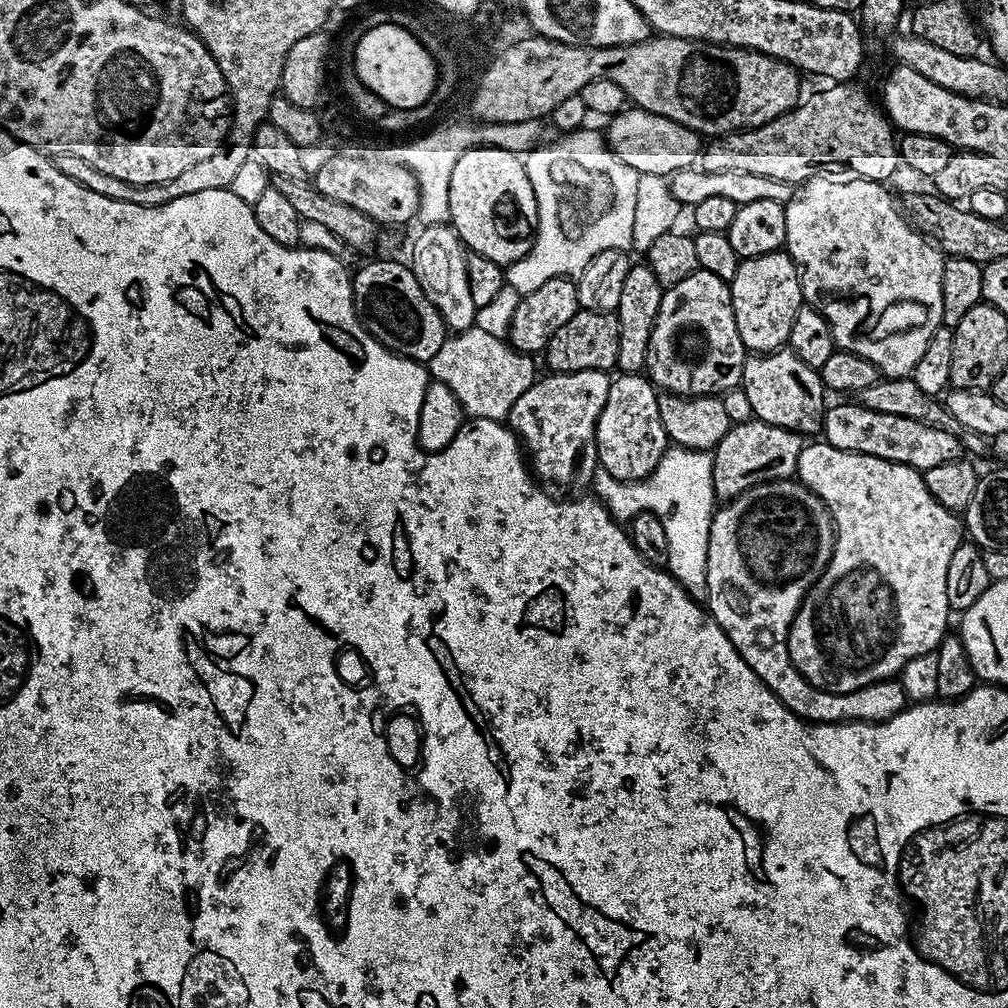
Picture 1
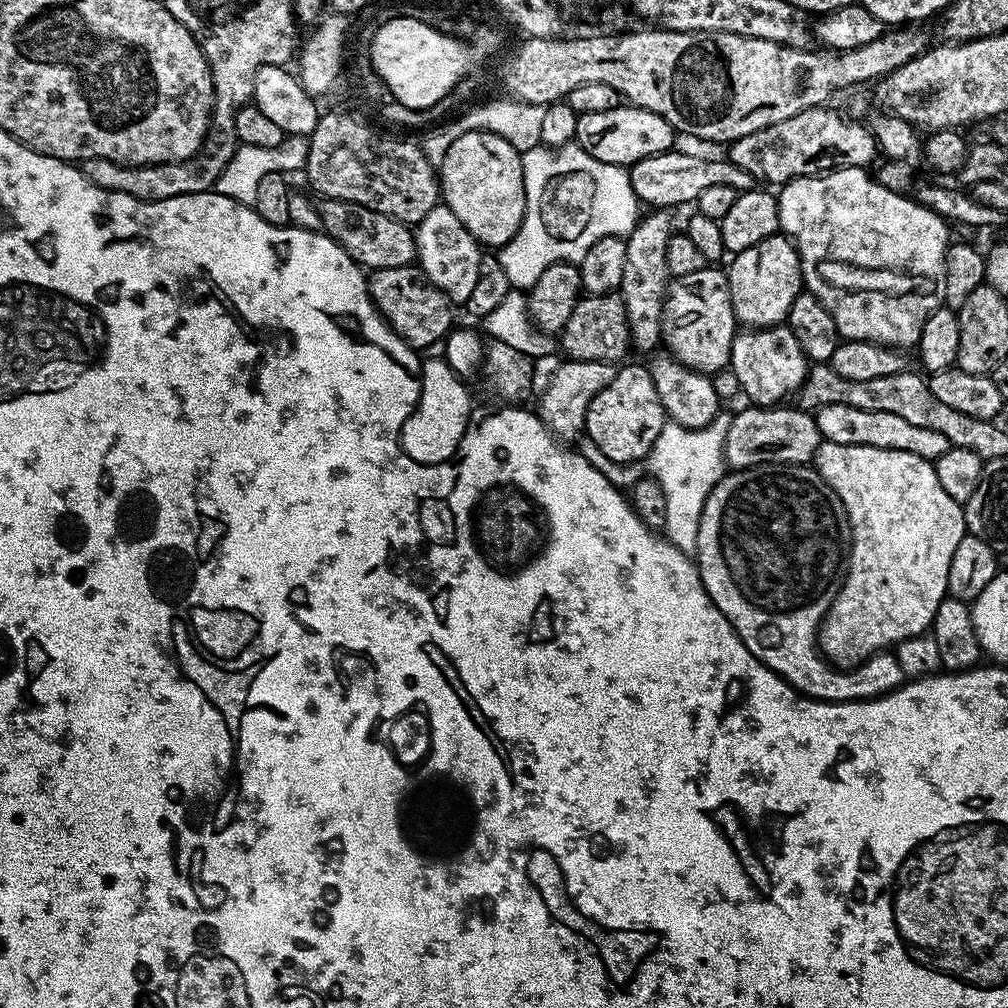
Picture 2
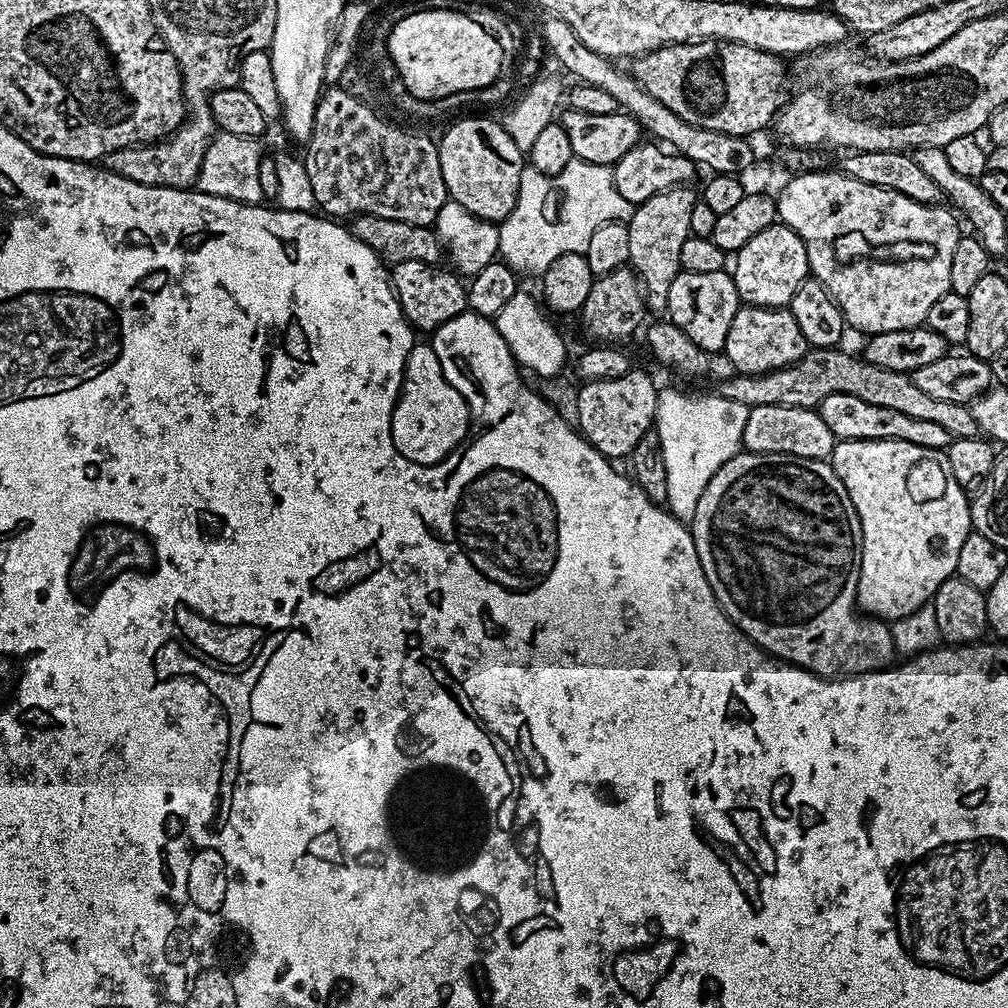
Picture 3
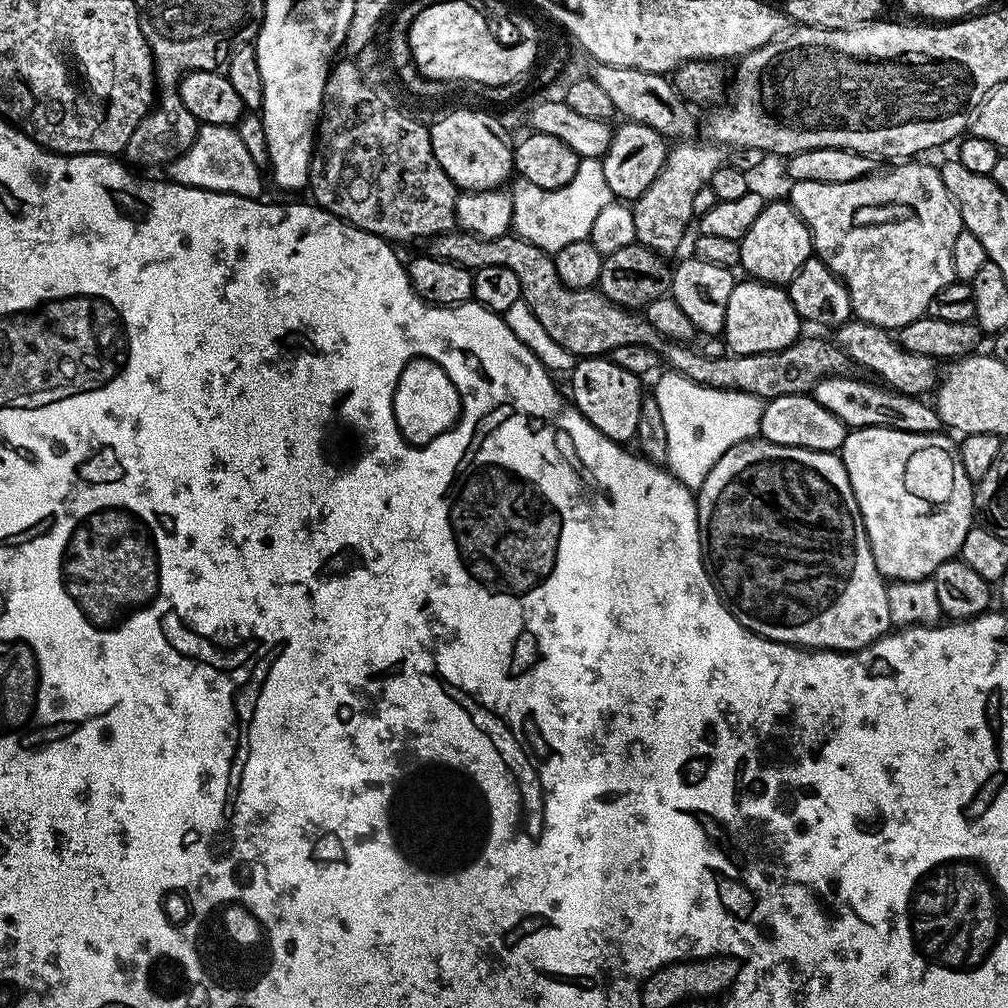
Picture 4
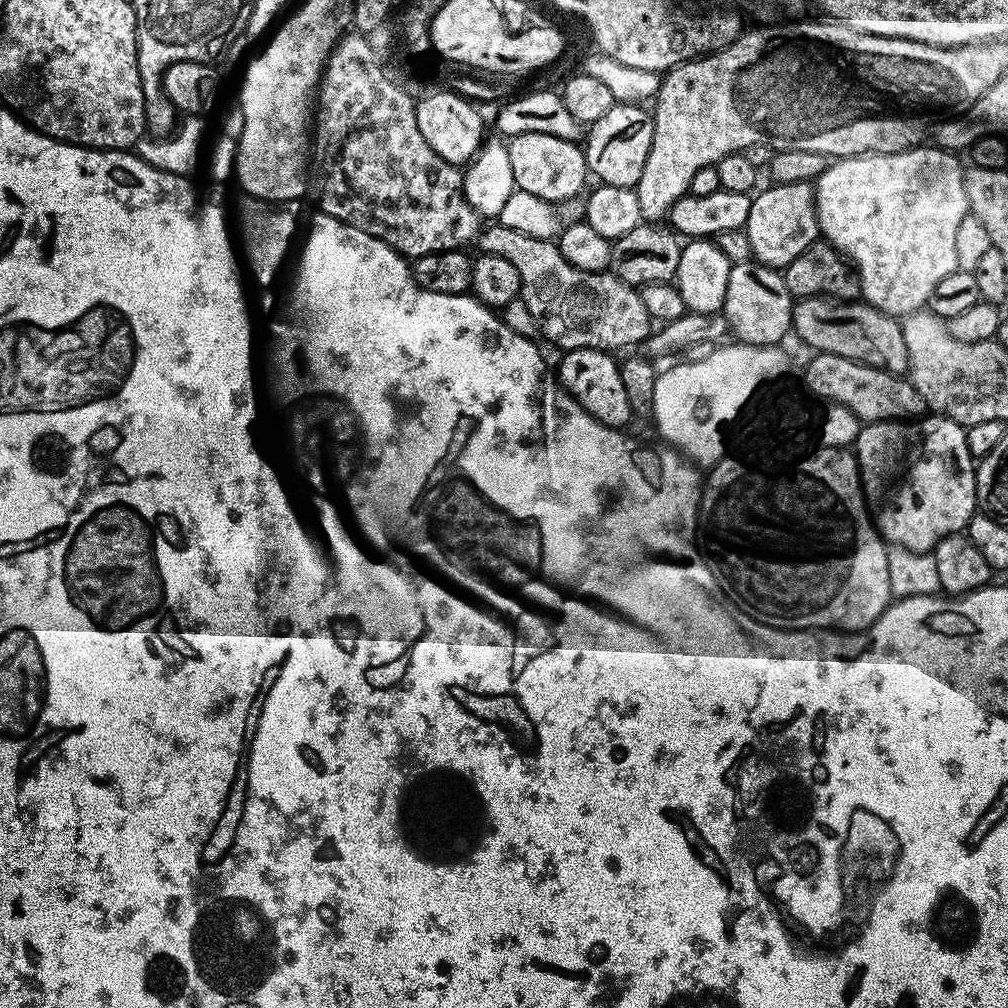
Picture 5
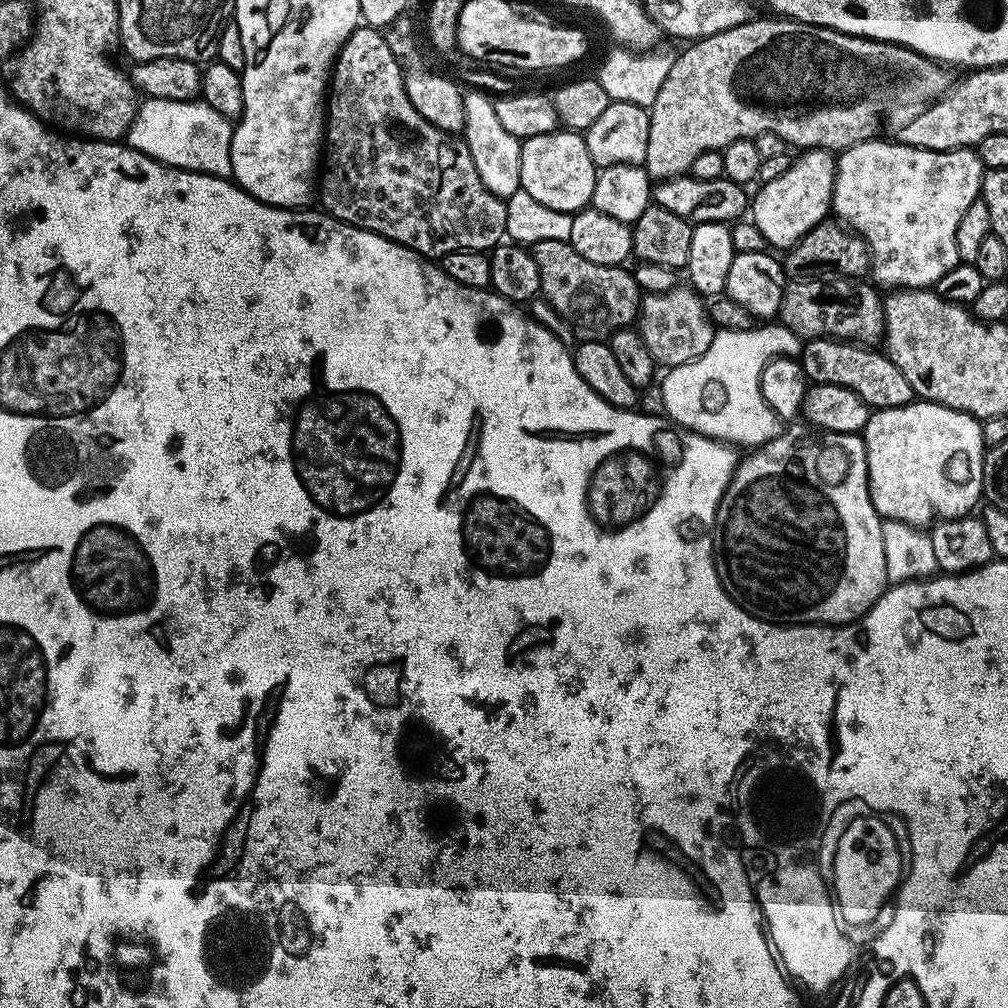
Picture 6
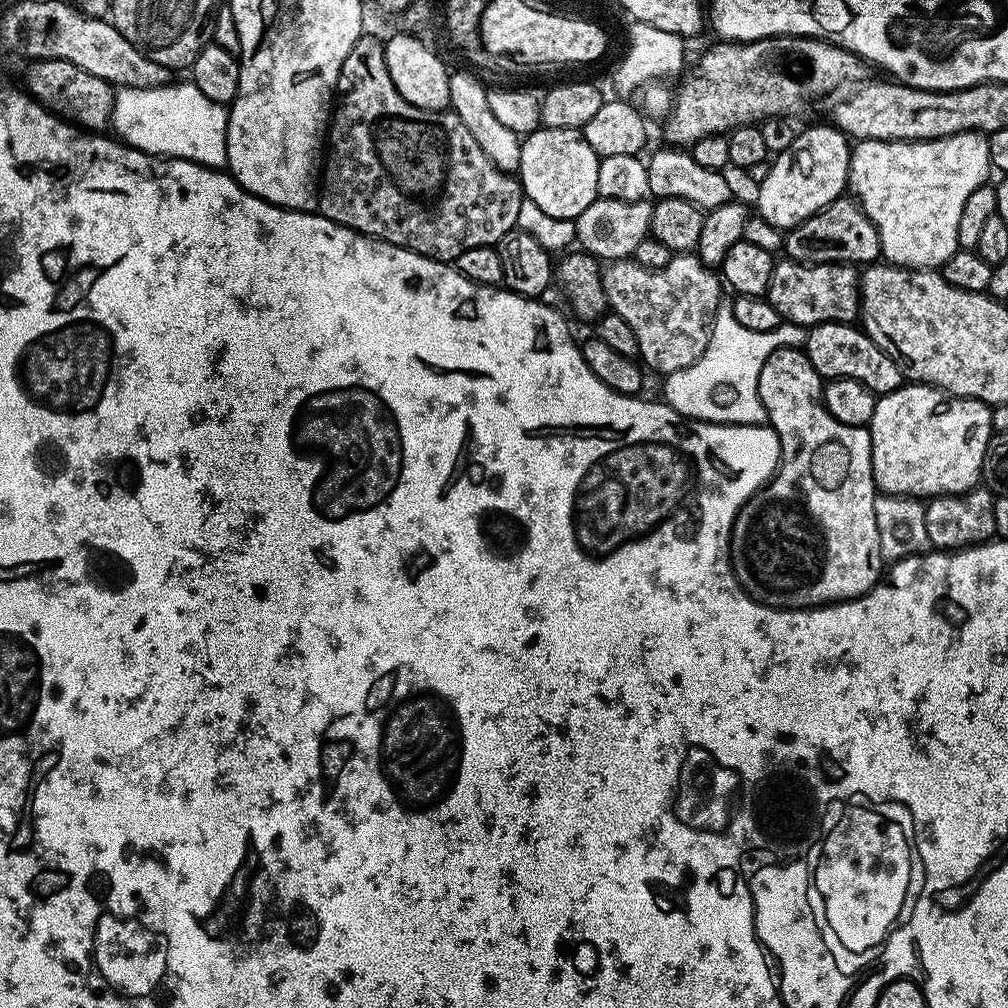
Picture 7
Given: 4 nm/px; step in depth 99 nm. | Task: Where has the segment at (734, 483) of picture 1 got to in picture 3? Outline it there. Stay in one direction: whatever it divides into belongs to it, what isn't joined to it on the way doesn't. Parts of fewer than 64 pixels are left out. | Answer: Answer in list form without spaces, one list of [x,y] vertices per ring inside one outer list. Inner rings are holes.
[[[754,406],[748,409],[746,430],[742,430],[743,447],[749,452],[790,454],[798,458],[828,460],[837,442],[830,426],[822,422],[819,411],[798,406]]]

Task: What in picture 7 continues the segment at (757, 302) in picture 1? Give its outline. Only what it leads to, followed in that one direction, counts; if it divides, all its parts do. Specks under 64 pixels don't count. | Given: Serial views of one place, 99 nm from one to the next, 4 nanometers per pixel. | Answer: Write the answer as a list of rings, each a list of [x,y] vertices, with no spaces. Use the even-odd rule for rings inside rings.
[[[820,124],[805,132],[804,129],[797,131],[794,143],[788,149],[775,153],[769,173],[755,189],[755,211],[775,228],[787,230],[798,226],[845,195],[851,157],[849,137],[835,126],[827,128]]]

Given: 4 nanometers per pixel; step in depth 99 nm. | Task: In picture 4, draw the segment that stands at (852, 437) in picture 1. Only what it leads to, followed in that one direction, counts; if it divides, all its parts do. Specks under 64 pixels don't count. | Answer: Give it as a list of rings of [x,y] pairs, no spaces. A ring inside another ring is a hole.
[[[855,375],[831,376],[812,389],[810,395],[818,402],[818,406],[826,406],[834,418],[843,422],[844,427],[854,428],[889,428],[890,430],[906,430],[910,434],[930,434],[940,432],[942,425],[940,416],[927,399],[918,396],[903,396],[893,392],[887,386],[868,380],[856,380]]]

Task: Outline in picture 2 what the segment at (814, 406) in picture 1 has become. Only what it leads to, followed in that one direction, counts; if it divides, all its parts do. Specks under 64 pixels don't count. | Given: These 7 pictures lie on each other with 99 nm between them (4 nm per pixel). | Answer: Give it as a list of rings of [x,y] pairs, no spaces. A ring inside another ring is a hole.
[[[787,326],[775,328],[748,328],[737,331],[732,343],[732,363],[734,372],[743,395],[749,396],[756,406],[780,406],[788,395],[799,393],[808,376],[810,361],[798,346],[798,338]]]

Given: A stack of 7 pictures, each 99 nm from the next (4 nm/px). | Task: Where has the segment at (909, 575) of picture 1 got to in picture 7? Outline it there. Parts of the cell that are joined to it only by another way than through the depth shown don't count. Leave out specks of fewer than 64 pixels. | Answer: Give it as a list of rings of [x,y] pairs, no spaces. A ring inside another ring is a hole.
[[[905,383],[904,387],[894,390],[890,394],[879,397],[874,406],[872,423],[870,425],[872,434],[872,476],[876,479],[876,487],[881,493],[889,496],[914,496],[917,498],[931,498],[934,496],[956,496],[959,492],[969,492],[977,487],[982,480],[982,469],[984,466],[984,455],[986,446],[992,439],[992,408],[983,404],[980,400],[971,400],[961,396],[950,396],[940,388],[934,388],[931,384]]]

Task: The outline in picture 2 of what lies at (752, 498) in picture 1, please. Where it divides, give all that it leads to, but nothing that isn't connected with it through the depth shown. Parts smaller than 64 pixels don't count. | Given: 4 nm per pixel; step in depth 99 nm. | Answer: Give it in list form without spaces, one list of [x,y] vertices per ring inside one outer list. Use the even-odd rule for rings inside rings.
[[[759,464],[753,468],[738,468],[720,477],[719,482],[710,490],[706,502],[702,506],[702,518],[698,522],[698,542],[694,553],[695,563],[700,569],[700,577],[709,598],[722,610],[722,614],[730,622],[730,626],[742,638],[746,650],[758,658],[774,674],[782,679],[805,698],[813,700],[871,700],[873,696],[884,696],[887,692],[894,692],[906,677],[902,666],[898,666],[898,658],[891,651],[876,652],[868,660],[863,660],[854,668],[843,669],[831,664],[820,651],[818,643],[818,629],[824,620],[824,615],[830,610],[838,590],[844,584],[848,573],[848,556],[852,552],[852,527],[848,521],[846,510],[842,506],[842,498],[834,494],[832,487],[821,478],[815,467],[808,464]]]

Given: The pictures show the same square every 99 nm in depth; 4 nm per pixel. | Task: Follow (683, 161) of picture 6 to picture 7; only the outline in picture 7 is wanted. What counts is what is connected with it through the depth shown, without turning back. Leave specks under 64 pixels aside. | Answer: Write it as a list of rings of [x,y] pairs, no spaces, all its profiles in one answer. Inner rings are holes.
[[[771,36],[747,42],[716,42],[689,74],[689,84],[675,89],[672,111],[662,124],[664,136],[668,139],[665,141],[672,146],[690,146],[702,138],[727,134],[744,124],[756,124],[769,120],[772,116],[791,117],[792,112],[802,111],[811,100],[816,100],[843,84],[863,81],[864,68],[866,69],[865,61],[856,53],[847,52],[845,48],[826,40],[818,40],[815,36]]]

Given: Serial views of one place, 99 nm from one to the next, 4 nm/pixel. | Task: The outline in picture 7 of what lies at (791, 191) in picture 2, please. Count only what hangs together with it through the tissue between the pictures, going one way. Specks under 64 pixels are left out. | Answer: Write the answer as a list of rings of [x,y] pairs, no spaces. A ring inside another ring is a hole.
[[[959,132],[937,140],[857,140],[850,151],[848,188],[878,230],[881,257],[899,268],[943,269],[944,263],[960,248],[958,221],[962,205],[989,179],[987,135]]]

